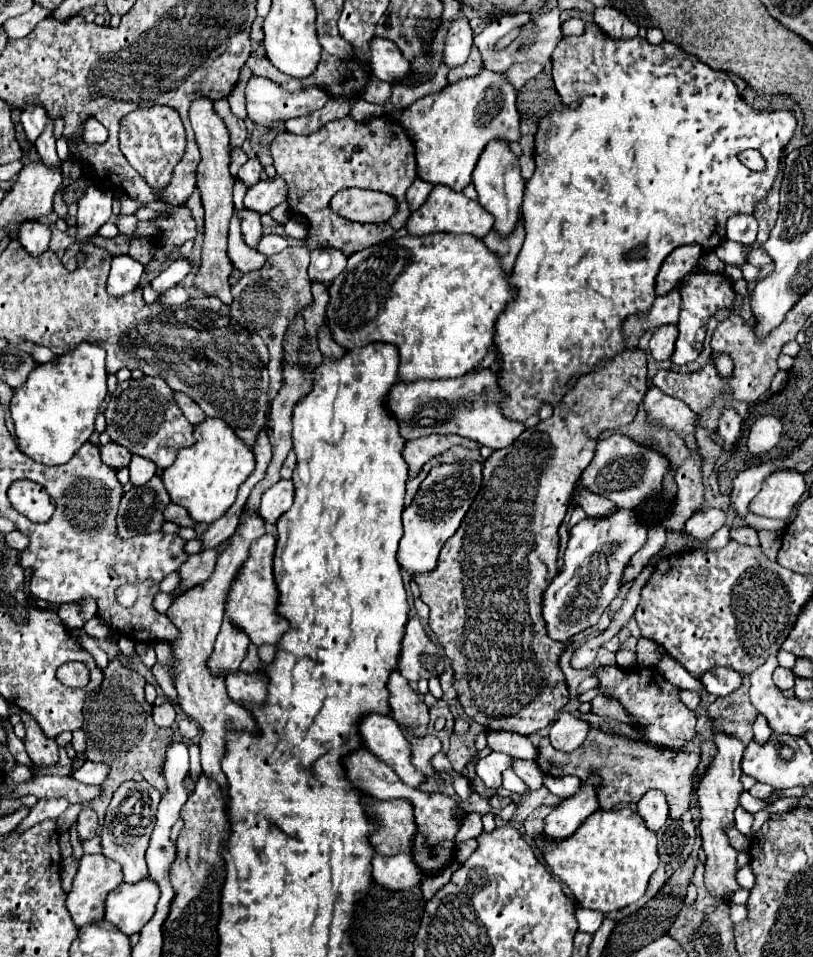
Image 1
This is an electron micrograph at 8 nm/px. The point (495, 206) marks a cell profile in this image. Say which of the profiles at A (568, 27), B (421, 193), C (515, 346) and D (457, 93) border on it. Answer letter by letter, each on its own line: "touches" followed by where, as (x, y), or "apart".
A: apart
B: apart
C: touches (522, 199)
D: touches (483, 152)

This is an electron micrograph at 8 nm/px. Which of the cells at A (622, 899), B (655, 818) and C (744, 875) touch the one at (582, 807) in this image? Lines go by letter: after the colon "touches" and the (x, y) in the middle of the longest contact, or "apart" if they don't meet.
A: touches (571, 834)
B: apart
C: apart

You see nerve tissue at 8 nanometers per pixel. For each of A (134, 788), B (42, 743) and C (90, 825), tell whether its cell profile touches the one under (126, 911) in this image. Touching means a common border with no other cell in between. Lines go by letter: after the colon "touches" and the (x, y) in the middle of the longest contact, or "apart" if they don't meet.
A: touches (136, 881)
B: apart
C: apart

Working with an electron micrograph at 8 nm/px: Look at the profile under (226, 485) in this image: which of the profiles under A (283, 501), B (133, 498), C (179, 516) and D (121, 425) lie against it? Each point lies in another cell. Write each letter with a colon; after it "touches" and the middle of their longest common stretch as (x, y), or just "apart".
A: apart
B: touches (166, 488)
C: touches (187, 511)
D: touches (184, 447)

